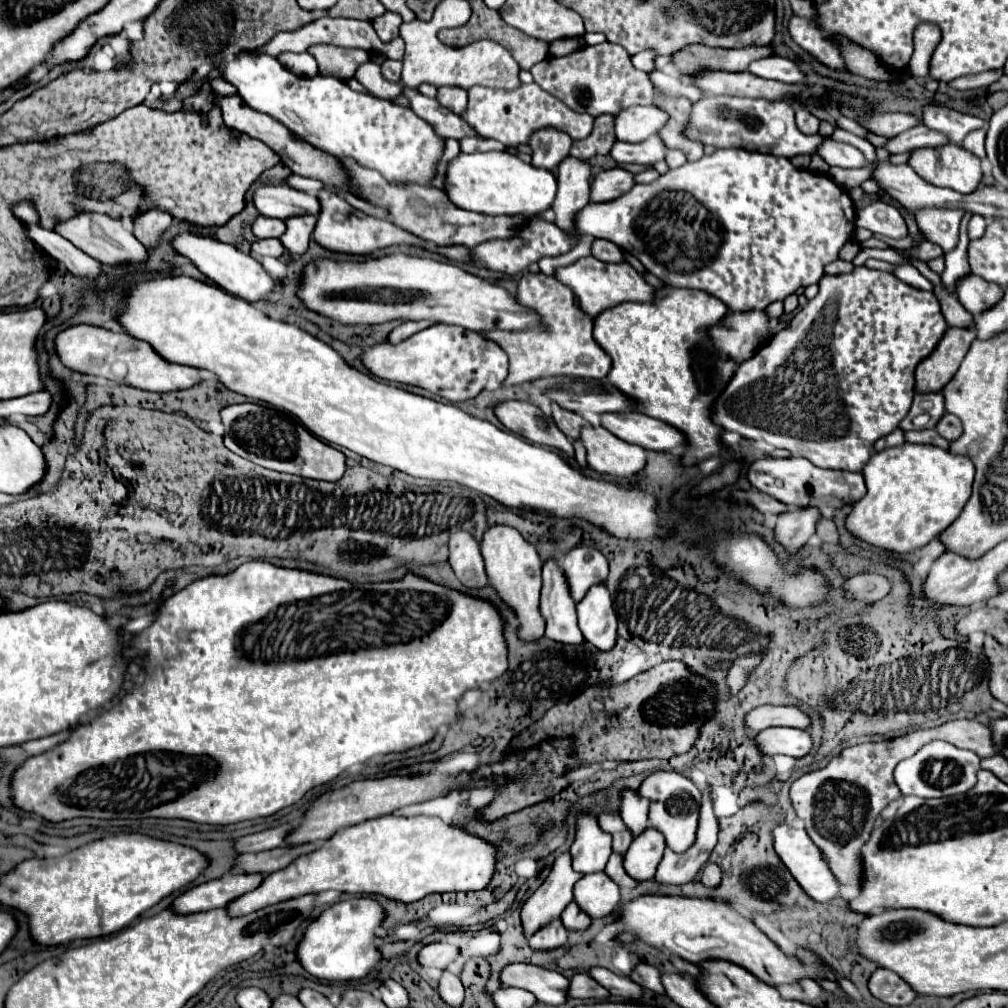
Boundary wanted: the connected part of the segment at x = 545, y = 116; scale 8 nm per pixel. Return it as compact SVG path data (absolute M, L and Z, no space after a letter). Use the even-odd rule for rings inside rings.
M536 83L522 85L510 91L504 89L492 89L492 87L470 87L468 89L468 107L460 113L460 117L480 135L486 139L496 139L504 143L506 147L518 147L528 145L530 135L544 129L554 127L558 131L564 131L572 137L572 141L586 139L592 131L594 117L590 115L578 115L576 111L570 111L560 99L554 99L550 93L542 91Z

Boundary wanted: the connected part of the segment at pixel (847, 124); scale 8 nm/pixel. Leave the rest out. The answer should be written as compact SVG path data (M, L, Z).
M843 115L838 119L837 125L840 129L849 131L862 138L866 138L868 135L872 134L870 131L866 131L863 127L860 127L854 120Z

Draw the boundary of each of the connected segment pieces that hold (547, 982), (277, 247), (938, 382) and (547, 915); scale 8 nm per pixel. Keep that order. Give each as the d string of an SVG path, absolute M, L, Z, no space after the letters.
M512 963L502 971L500 979L504 985L534 993L538 1001L548 1005L562 1005L568 999L570 981L558 971L548 971L526 963Z
M260 239L260 241L256 241L256 243L252 245L252 255L254 255L256 259L266 257L266 255L270 255L270 257L280 257L282 253L284 253L284 247L282 247L280 239Z
M948 329L942 343L916 367L916 393L940 393L958 371L970 343L976 339L974 329Z
M560 853L554 859L550 875L522 907L522 925L526 935L530 935L534 927L546 923L546 919L554 919L554 915L560 915L564 911L566 903L574 899L572 887L580 877L582 873L576 873L572 869L570 853Z

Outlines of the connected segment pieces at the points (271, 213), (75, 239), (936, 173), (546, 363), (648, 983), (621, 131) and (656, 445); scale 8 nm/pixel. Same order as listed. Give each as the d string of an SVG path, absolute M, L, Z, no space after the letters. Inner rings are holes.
M264 185L256 189L252 203L262 217L276 219L288 219L294 215L318 215L320 211L316 197L286 185Z
M78 213L76 217L68 219L68 221L58 221L54 225L54 231L58 235L62 235L64 239L68 239L70 243L74 243L78 249L82 249L86 255L90 255L92 259L100 261L100 263L108 263L108 265L116 265L116 263L126 263L126 261L142 261L146 259L146 249L144 245L122 227L120 219L112 219L110 215L102 215L102 213Z
M960 145L916 149L908 165L928 183L958 193L972 193L982 181L980 159Z
M524 271L518 283L516 301L538 313L538 327L528 327L524 331L482 331L482 335L490 335L492 341L498 341L498 345L510 357L510 373L506 377L506 385L522 385L542 375L574 375L586 379L604 379L608 375L612 359L594 341L594 319L578 307L570 287L554 277L546 277L542 273L532 275L530 271Z
M648 963L636 965L634 971L632 971L632 975L630 975L630 979L632 979L634 983L642 985L644 989L650 989L650 991L654 991L654 993L658 993L658 995L664 995L664 987L662 987L662 983L660 983L660 973L658 973L656 967L652 967L652 965L648 965Z
M654 105L648 107L628 107L614 115L614 137L616 141L638 143L656 135L666 123L666 113Z
M638 411L600 415L600 425L622 441L640 445L642 449L666 453L680 453L684 449L684 435L678 429Z

